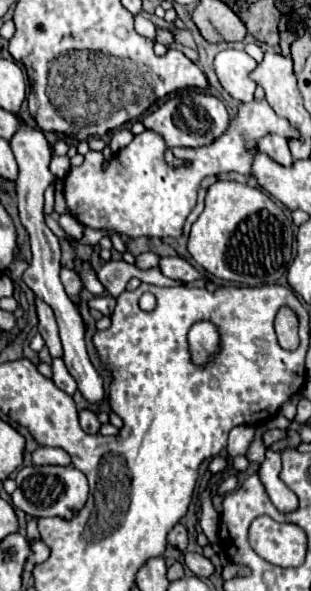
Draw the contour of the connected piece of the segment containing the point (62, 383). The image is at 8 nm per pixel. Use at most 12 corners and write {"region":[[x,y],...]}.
{"region":[[60,358],[52,360],[52,380],[66,394],[76,392],[76,382]]}

